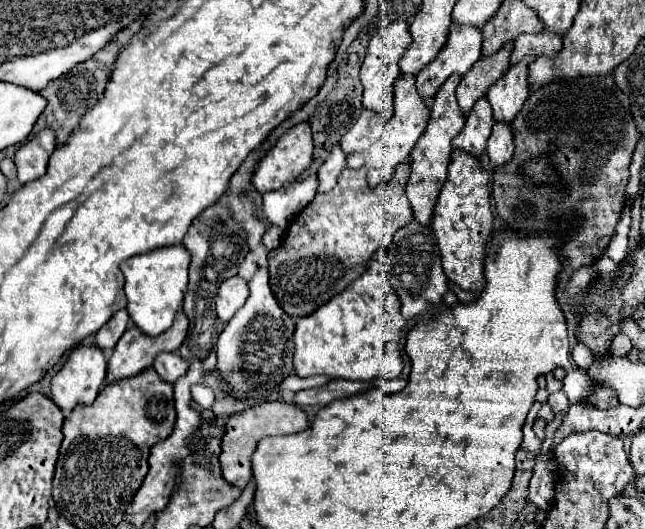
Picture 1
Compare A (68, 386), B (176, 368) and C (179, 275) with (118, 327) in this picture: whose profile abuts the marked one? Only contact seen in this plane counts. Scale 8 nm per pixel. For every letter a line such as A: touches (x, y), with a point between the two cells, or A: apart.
A: touches (100, 349)
B: apart
C: touches (128, 314)

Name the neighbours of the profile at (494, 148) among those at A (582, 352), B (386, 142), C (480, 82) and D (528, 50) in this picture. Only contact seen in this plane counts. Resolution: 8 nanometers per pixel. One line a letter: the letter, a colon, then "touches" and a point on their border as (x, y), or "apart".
A: apart
B: apart
C: apart
D: apart

